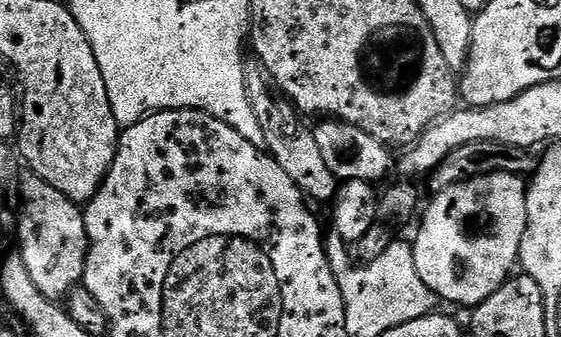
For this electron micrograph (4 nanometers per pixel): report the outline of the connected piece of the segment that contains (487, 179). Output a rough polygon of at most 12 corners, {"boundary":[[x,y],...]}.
{"boundary":[[518,174],[431,200],[412,242],[437,299],[475,308],[528,231]]}

